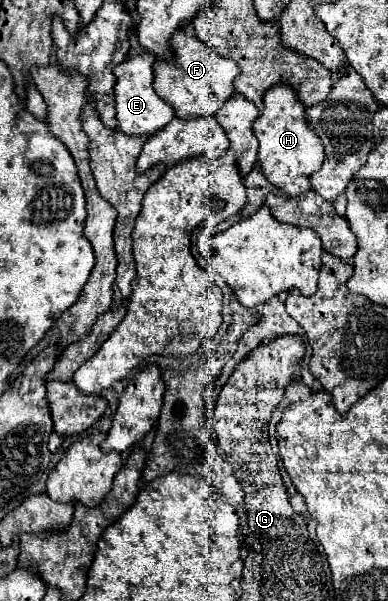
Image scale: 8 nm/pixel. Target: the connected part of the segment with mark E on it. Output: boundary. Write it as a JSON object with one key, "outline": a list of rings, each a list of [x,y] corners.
{"outline":[[[140,54],[134,58],[124,60],[114,68],[116,84],[114,84],[114,108],[116,108],[116,120],[120,124],[120,130],[128,136],[152,136],[158,130],[162,130],[172,118],[174,108],[166,104],[152,88],[154,82],[153,64],[156,57],[153,54]]]}

